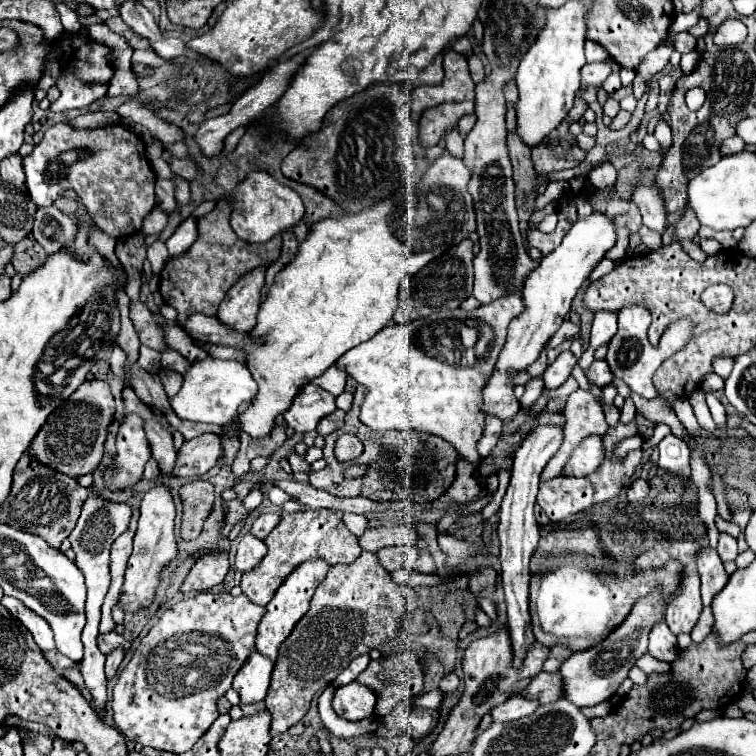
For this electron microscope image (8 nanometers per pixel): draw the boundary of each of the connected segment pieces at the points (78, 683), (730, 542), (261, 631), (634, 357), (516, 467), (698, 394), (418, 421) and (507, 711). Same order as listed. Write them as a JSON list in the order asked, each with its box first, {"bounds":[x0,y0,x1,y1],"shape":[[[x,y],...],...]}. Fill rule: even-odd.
[{"bounds":[63,666,92,704],"shape":[[[74,666],[70,667],[64,670],[63,676],[69,680],[71,683],[73,683],[81,692],[81,694],[84,696],[84,698],[92,704],[92,696],[90,695],[88,689],[85,686],[83,676],[80,672],[80,666]]]},{"bounds":[718,532,738,562],"shape":[[[720,532],[720,540],[718,540],[718,554],[722,558],[722,562],[728,562],[728,560],[736,560],[738,556],[738,548],[736,548],[736,538],[732,538],[730,534],[726,532]]]},{"bounds":[256,560,328,662],"shape":[[[310,560],[310,562],[304,562],[302,566],[298,566],[286,580],[284,584],[276,590],[272,602],[266,606],[266,614],[258,626],[258,638],[256,638],[256,648],[260,650],[260,654],[264,654],[266,658],[270,658],[272,662],[276,662],[278,658],[278,646],[290,636],[294,624],[308,612],[308,604],[310,604],[310,598],[316,590],[316,586],[324,580],[328,572],[328,566],[324,560]]]},{"bounds":[606,304,670,400],"shape":[[[638,304],[624,306],[618,312],[618,332],[614,334],[614,338],[608,344],[606,362],[610,364],[612,374],[622,378],[632,392],[652,400],[652,398],[658,396],[658,392],[652,384],[652,376],[654,376],[656,368],[660,366],[662,361],[669,358],[670,354],[666,354],[660,346],[654,347],[648,342],[648,336],[646,336],[648,326],[650,326],[650,312],[644,306],[638,306]],[[640,378],[644,378],[644,380],[640,380]]]},{"bounds":[498,426,562,666],"shape":[[[540,426],[532,434],[524,436],[524,442],[516,450],[514,462],[512,462],[512,476],[510,486],[506,490],[506,496],[502,500],[500,508],[500,524],[498,524],[498,538],[500,538],[500,562],[502,562],[502,582],[504,582],[504,594],[508,602],[508,634],[514,650],[514,666],[522,666],[526,650],[534,644],[532,636],[532,624],[530,624],[530,608],[528,608],[528,596],[530,596],[530,558],[538,548],[540,540],[540,528],[534,516],[534,502],[540,482],[540,472],[548,464],[548,460],[558,452],[562,444],[562,430],[558,426]]]},{"bounds":[688,388,717,433],"shape":[[[698,388],[688,396],[688,401],[693,408],[699,425],[709,433],[713,433],[717,426],[711,416],[705,400],[705,392]]]},{"bounds":[336,294,522,462],"shape":[[[516,294],[502,296],[498,298],[498,302],[482,304],[474,312],[461,313],[460,308],[450,312],[450,316],[454,318],[456,316],[459,320],[461,318],[463,320],[464,316],[465,322],[467,319],[469,322],[469,318],[480,320],[488,324],[494,332],[494,340],[488,346],[486,354],[474,366],[466,368],[426,356],[422,350],[410,344],[410,338],[406,338],[406,326],[398,324],[384,326],[374,338],[348,350],[336,362],[336,366],[340,370],[346,370],[358,384],[368,388],[368,394],[360,406],[360,420],[376,432],[416,430],[440,436],[446,442],[450,442],[458,450],[458,454],[462,454],[466,460],[476,462],[478,460],[476,444],[484,430],[484,414],[480,410],[482,388],[490,378],[498,354],[504,346],[508,322],[512,322],[514,316],[518,316],[520,312],[522,312],[522,298]]]},{"bounds":[492,694,538,722],"shape":[[[518,694],[518,696],[506,700],[504,704],[492,708],[492,716],[498,722],[510,722],[510,720],[524,718],[524,716],[532,714],[536,710],[536,706],[538,706],[538,702],[534,702],[532,698],[526,698],[524,694],[522,696]]]}]

